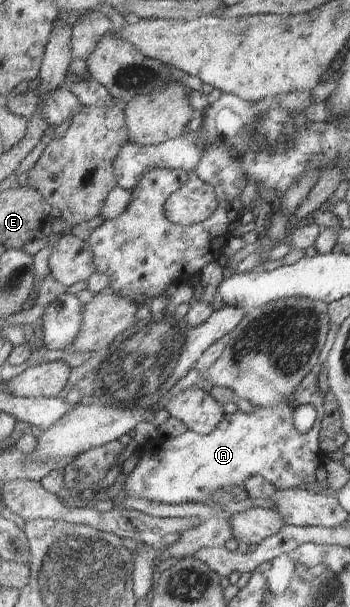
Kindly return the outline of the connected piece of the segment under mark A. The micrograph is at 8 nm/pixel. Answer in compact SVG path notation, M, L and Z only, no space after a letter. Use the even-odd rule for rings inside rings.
M313 370L295 392L291 403L271 407L254 407L249 413L237 410L232 415L225 415L218 428L209 435L203 435L196 431L188 431L182 436L168 438L158 434L139 448L140 455L137 466L131 472L126 481L124 495L133 498L144 498L152 502L165 502L170 504L204 504L212 495L218 495L220 491L227 491L234 487L244 487L243 484L251 476L261 474L277 489L301 488L308 489L311 484L318 485L316 470L324 466L326 455L321 444L321 431L325 415L326 394L318 388L316 370ZM300 405L312 405L317 410L315 425L307 432L300 432L295 425L295 407Z

